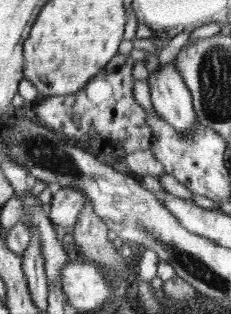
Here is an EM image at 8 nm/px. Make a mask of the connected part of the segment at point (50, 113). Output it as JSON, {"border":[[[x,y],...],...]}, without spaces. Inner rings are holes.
{"border":[[[119,54],[102,72],[91,80],[86,88],[72,95],[46,96],[36,103],[35,117],[39,125],[63,134],[91,153],[91,141],[95,145],[95,157],[116,171],[132,175],[124,159],[129,153],[151,149],[152,130],[146,125],[144,108],[134,99],[132,77],[135,61],[131,56]]]}

